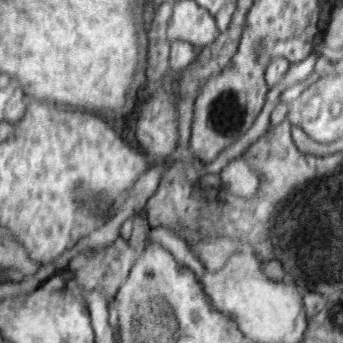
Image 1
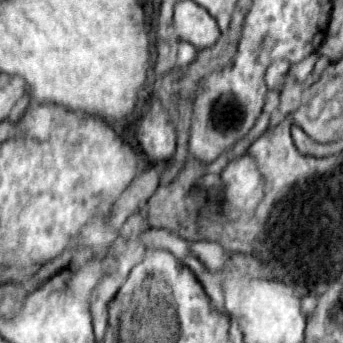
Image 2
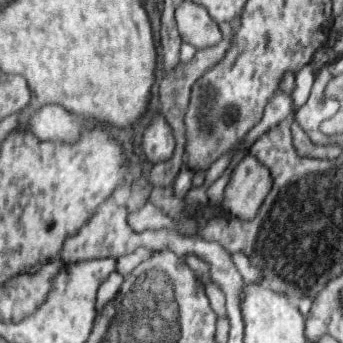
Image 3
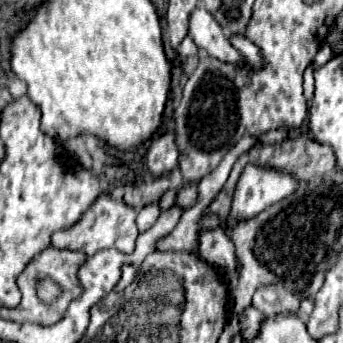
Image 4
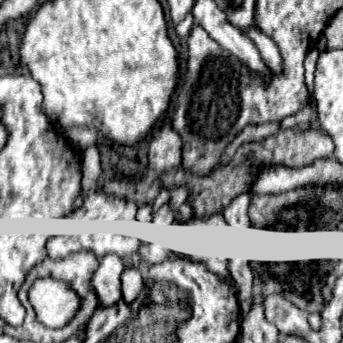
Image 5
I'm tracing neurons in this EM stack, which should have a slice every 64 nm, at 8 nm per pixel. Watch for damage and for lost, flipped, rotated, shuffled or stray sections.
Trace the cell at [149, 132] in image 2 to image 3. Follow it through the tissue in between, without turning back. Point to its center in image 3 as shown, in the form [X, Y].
[159, 144]

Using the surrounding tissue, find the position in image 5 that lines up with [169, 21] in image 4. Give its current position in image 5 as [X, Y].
[169, 7]

